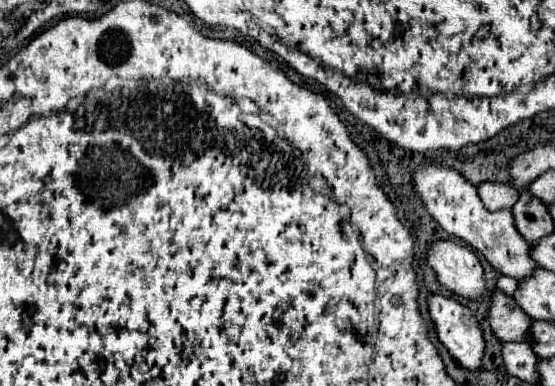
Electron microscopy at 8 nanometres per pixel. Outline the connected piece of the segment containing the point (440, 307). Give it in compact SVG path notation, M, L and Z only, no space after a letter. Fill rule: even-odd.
M431 294L427 298L427 310L429 316L435 324L435 332L439 336L439 340L443 342L443 346L449 350L449 354L463 364L469 370L477 370L481 366L481 358L483 358L483 348L485 348L485 340L481 334L481 326L477 322L477 318L473 318L473 312L459 304L455 298L445 298L443 294Z

